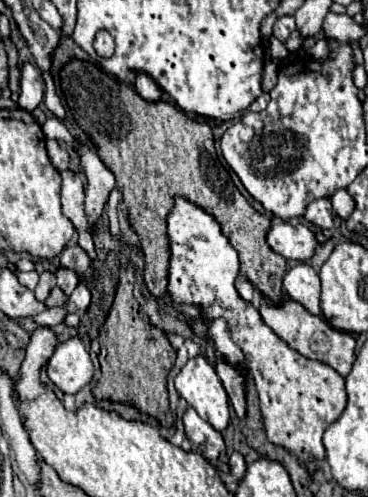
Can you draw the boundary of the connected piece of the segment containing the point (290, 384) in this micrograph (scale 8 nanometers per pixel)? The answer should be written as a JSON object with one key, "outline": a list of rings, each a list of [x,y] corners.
{"outline":[[[174,196],[174,206],[166,216],[168,226],[168,242],[170,242],[170,262],[168,262],[168,298],[176,306],[194,304],[200,308],[200,316],[206,322],[212,322],[216,318],[224,318],[228,322],[228,332],[234,340],[234,344],[244,352],[246,364],[250,368],[250,374],[254,378],[258,396],[260,396],[260,410],[264,416],[264,428],[266,436],[272,444],[286,448],[288,452],[296,454],[300,462],[306,460],[322,460],[324,458],[324,446],[322,446],[322,430],[330,426],[330,422],[336,422],[346,408],[346,390],[344,390],[344,378],[328,364],[320,360],[310,360],[290,348],[282,338],[278,338],[270,326],[262,322],[260,312],[246,300],[240,298],[234,282],[238,278],[238,252],[232,248],[230,240],[222,234],[220,224],[212,214],[202,210],[200,206],[192,204],[190,200],[182,196]]]}

